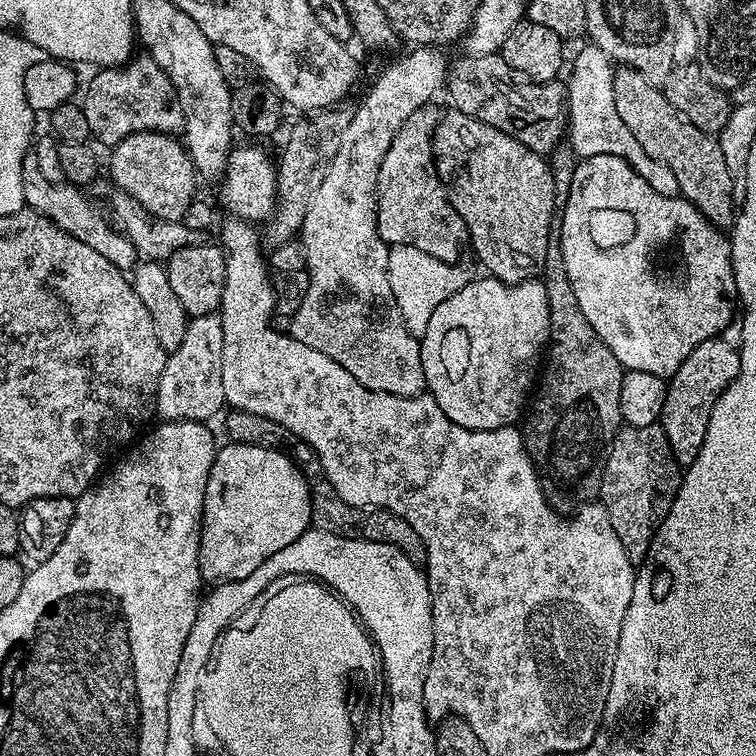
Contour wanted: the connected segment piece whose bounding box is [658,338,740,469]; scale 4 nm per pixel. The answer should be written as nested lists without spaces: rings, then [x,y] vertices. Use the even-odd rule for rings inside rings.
[[[717,338],[694,346],[694,350],[690,350],[688,357],[667,381],[666,402],[662,406],[658,423],[681,469],[689,468],[694,458],[698,458],[698,450],[702,450],[702,442],[706,438],[706,426],[710,426],[710,414],[730,382],[738,378],[739,369],[740,353],[737,345],[727,344],[724,338]]]

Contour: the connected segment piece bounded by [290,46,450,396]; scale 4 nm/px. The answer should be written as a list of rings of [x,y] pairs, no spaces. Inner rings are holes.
[[[416,46],[405,56],[397,55],[392,65],[372,84],[372,89],[364,96],[360,105],[355,105],[350,122],[342,134],[342,143],[338,154],[326,170],[322,186],[314,190],[312,204],[306,210],[306,218],[300,227],[298,243],[304,250],[304,268],[308,272],[308,289],[292,316],[290,334],[298,342],[326,354],[342,370],[350,370],[362,386],[375,392],[385,392],[395,396],[418,396],[425,391],[424,371],[420,341],[410,334],[404,325],[402,314],[396,305],[394,294],[390,290],[388,277],[389,245],[378,234],[376,229],[376,183],[382,158],[394,142],[394,134],[414,110],[425,107],[436,91],[446,84],[446,73],[449,61],[444,61],[443,51],[432,46]]]

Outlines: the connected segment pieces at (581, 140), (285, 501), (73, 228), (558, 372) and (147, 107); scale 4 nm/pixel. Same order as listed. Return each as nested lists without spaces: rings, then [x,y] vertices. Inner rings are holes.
[[[591,42],[585,43],[585,45],[585,48],[582,49],[581,52],[573,58],[573,60],[571,57],[570,68],[572,64],[572,77],[570,77],[569,80],[566,80],[566,120],[568,123],[566,128],[567,143],[570,145],[572,151],[576,153],[577,157],[580,158],[586,156],[597,156],[598,154],[614,154],[618,158],[622,158],[625,162],[627,162],[639,176],[646,178],[648,185],[651,186],[658,194],[662,194],[663,196],[677,195],[680,187],[678,186],[678,178],[674,178],[674,170],[670,170],[670,166],[666,166],[662,162],[652,160],[650,158],[650,154],[646,154],[646,150],[642,150],[642,146],[638,146],[638,138],[634,138],[634,134],[630,134],[630,130],[626,130],[626,126],[622,122],[622,118],[618,118],[618,106],[614,106],[614,62],[598,47],[598,45]]]
[[[231,442],[217,447],[216,457],[210,466],[204,499],[204,517],[200,527],[198,570],[205,585],[215,586],[226,582],[238,582],[246,574],[262,566],[270,554],[290,546],[312,523],[312,495],[300,469],[291,455],[274,448],[246,446]]]
[[[29,154],[24,157],[22,166],[22,190],[24,191],[24,203],[27,207],[33,208],[54,221],[63,232],[70,233],[78,242],[86,242],[86,246],[91,246],[102,254],[102,258],[109,260],[115,268],[121,270],[132,270],[138,264],[138,257],[135,246],[122,233],[117,232],[109,221],[105,213],[95,208],[93,201],[77,185],[72,183],[52,184],[38,170],[35,155]]]
[[[549,239],[542,279],[550,310],[550,330],[542,375],[530,400],[528,421],[522,424],[524,448],[542,477],[545,493],[560,500],[588,502],[600,491],[608,447],[622,426],[620,391],[626,369],[610,354],[610,346],[594,334],[594,326],[586,322],[574,286],[570,286],[566,262],[562,262],[559,239]]]
[[[140,54],[129,60],[127,64],[115,68],[100,68],[97,73],[97,76],[89,82],[88,89],[84,92],[84,100],[82,99],[86,126],[93,141],[96,139],[100,144],[111,146],[122,142],[122,138],[135,132],[164,132],[168,136],[183,133],[182,102],[178,102],[178,94],[170,78],[160,69],[158,62],[152,60],[151,56]]]

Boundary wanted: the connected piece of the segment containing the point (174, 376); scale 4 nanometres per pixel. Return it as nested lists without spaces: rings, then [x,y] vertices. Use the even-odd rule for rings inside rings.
[[[219,315],[191,317],[183,335],[182,344],[176,350],[168,353],[168,361],[162,370],[162,378],[158,382],[155,415],[161,421],[169,420],[199,420],[211,421],[211,416],[219,417],[220,408],[225,407],[224,391],[222,390],[222,322]]]

